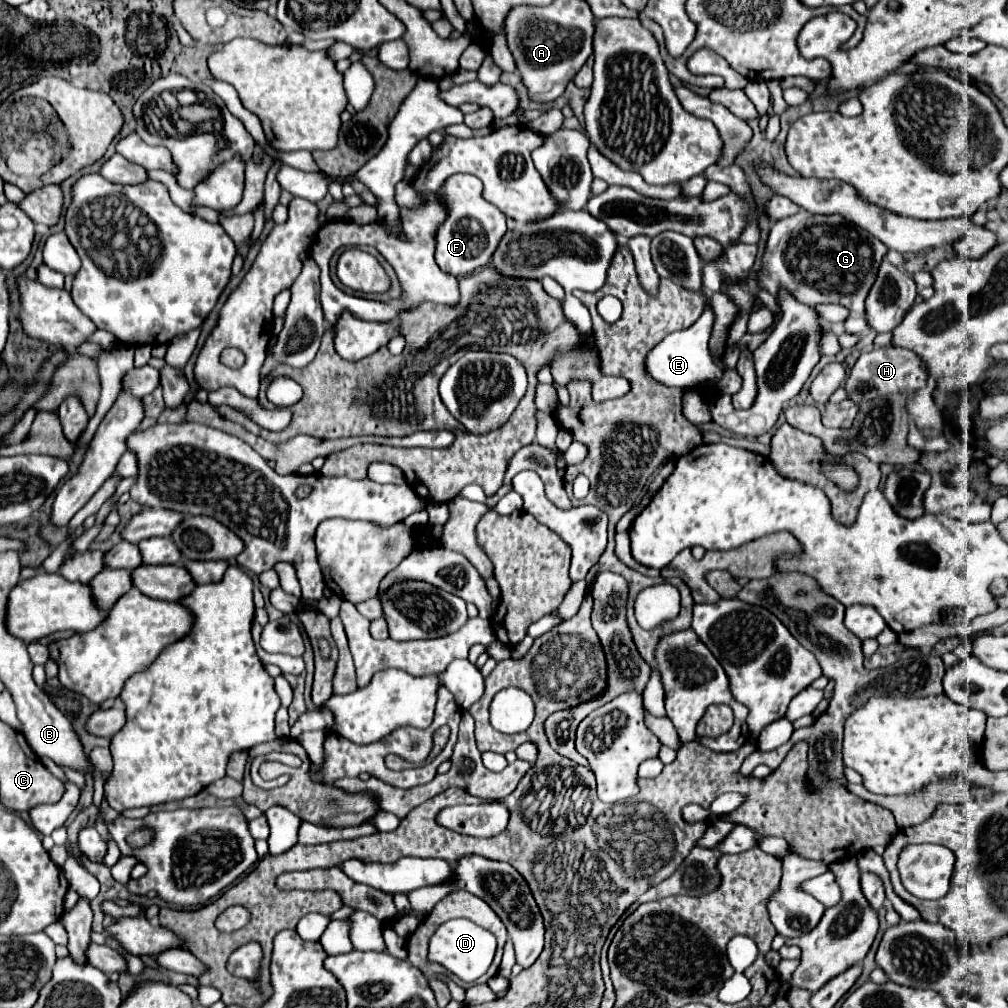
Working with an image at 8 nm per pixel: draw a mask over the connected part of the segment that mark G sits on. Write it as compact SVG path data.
M801 209L799 213L773 223L763 255L759 287L775 295L781 285L805 305L837 303L847 307L851 315L863 317L865 297L885 255L887 247L875 239L875 235L843 219L843 215L811 215Z

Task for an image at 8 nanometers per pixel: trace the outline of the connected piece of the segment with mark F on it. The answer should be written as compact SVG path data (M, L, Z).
M467 173L451 175L439 189L439 201L447 211L447 219L439 225L439 231L435 235L435 261L441 271L455 277L473 273L475 269L489 265L499 239L507 231L505 215L495 205L487 203L481 193L483 185L479 183L479 179Z

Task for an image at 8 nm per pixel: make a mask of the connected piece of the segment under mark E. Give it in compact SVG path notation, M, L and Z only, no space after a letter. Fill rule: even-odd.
M707 307L705 313L699 317L699 321L695 321L687 331L667 335L657 347L651 349L651 353L647 355L647 361L645 361L647 373L657 383L663 383L667 387L681 387L681 389L717 383L721 379L723 371L719 365L715 365L715 361L707 349L711 325L713 325L713 313L711 313L711 307Z

